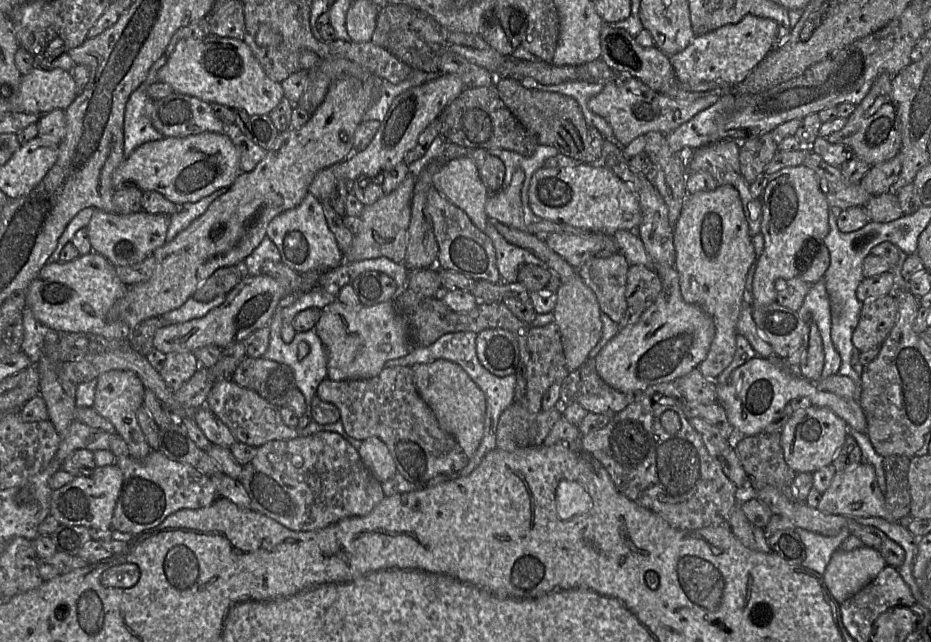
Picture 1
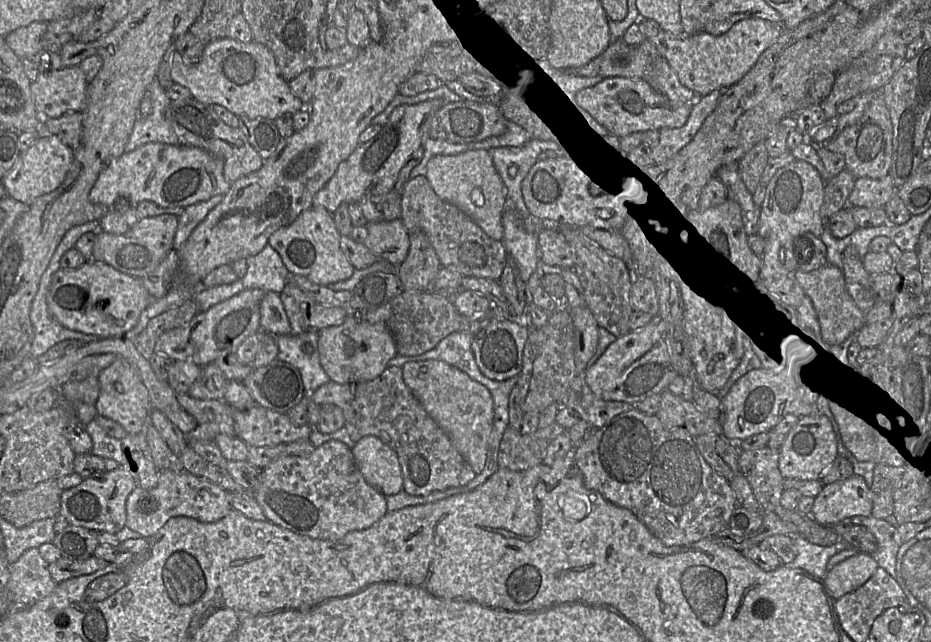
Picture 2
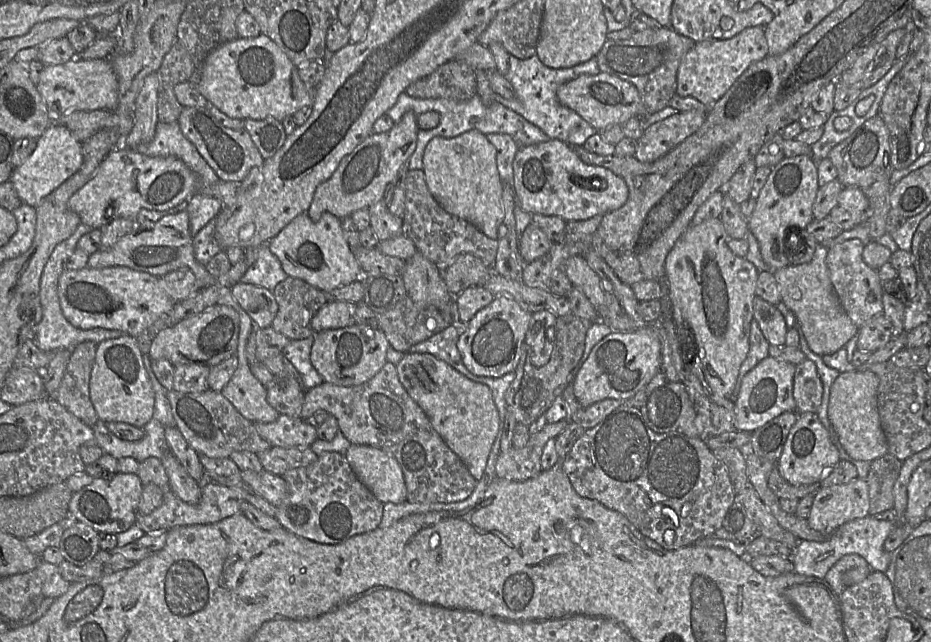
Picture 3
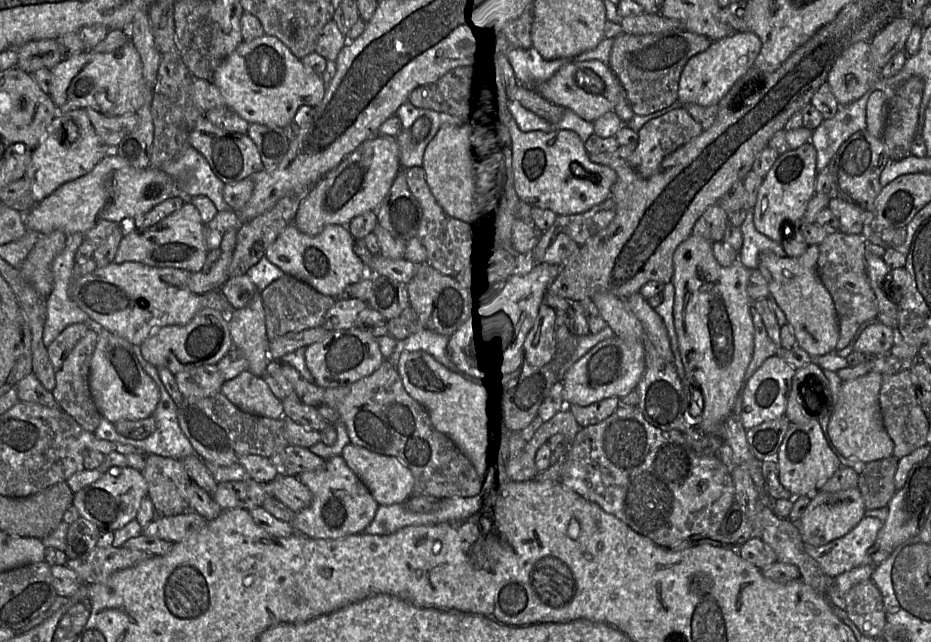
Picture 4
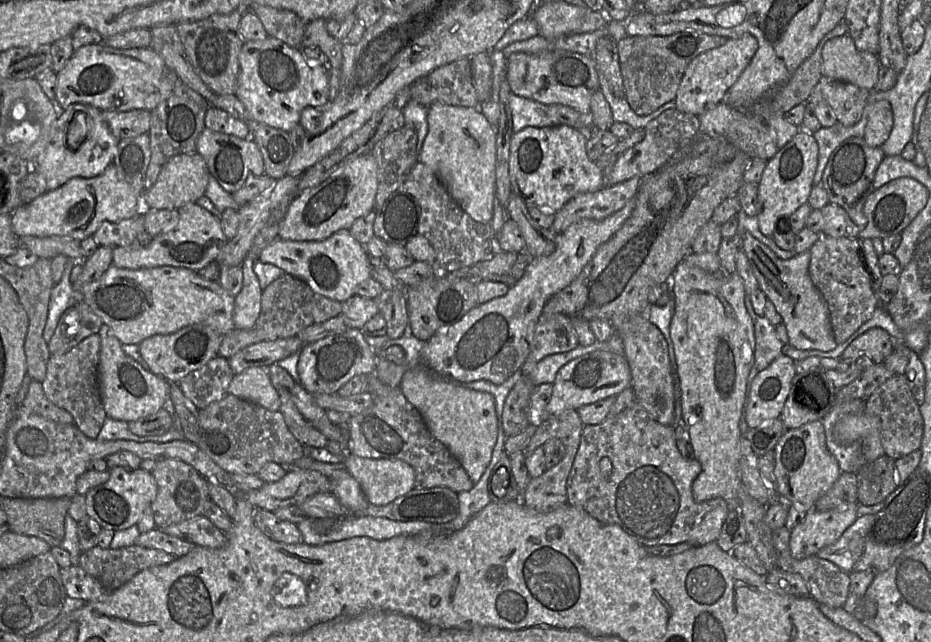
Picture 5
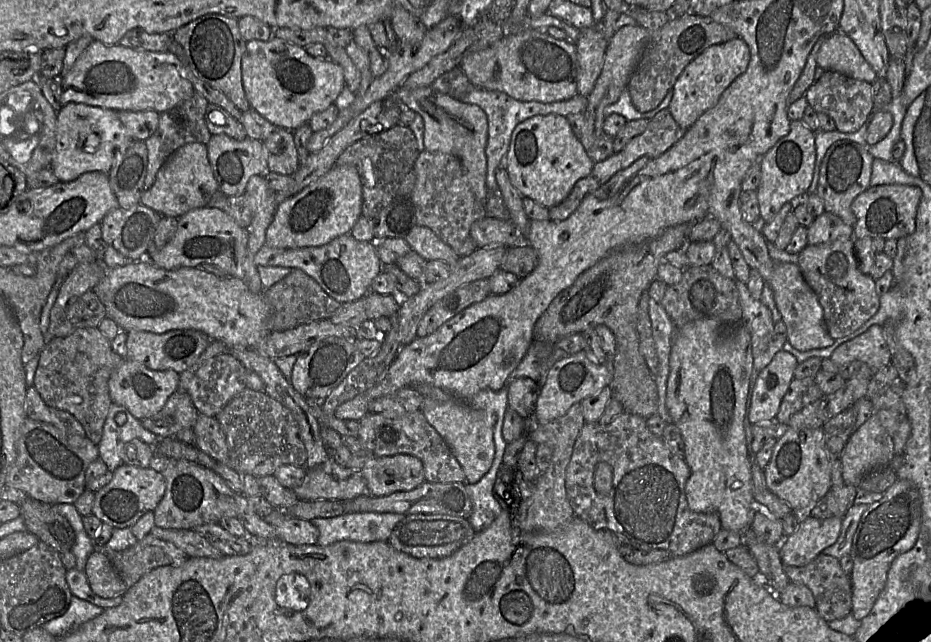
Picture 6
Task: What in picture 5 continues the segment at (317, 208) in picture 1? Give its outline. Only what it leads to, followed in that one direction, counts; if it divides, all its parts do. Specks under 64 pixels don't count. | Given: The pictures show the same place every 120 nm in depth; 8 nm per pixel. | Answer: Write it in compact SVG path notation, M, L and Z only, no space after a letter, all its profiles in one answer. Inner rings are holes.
M340 229L321 241L277 238L261 251L258 260L281 268L305 281L314 292L339 302L354 296L357 286L371 277L369 255L365 246L352 236L350 229Z

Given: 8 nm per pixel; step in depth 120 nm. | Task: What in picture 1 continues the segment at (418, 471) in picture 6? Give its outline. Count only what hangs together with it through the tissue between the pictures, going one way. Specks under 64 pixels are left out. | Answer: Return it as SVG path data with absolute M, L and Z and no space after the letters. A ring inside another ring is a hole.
M378 437L363 440L358 454L365 467L380 483L389 480L397 472L386 444Z

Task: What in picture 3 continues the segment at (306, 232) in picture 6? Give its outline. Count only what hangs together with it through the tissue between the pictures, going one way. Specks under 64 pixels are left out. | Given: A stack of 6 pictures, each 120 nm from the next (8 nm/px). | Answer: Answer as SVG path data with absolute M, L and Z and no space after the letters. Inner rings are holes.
M408 111L389 131L366 138L341 160L333 175L317 187L306 214L313 222L318 222L324 212L330 212L341 219L351 216L357 210L368 209L382 200L387 185L396 178L414 153L418 131L417 115Z

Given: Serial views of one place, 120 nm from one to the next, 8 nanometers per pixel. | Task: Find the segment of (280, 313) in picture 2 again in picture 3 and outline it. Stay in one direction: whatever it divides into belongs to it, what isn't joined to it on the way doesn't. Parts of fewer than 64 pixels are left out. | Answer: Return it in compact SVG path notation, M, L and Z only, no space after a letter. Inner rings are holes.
M238 282L231 287L231 293L253 321L253 329L271 327L278 311L278 304L270 290Z

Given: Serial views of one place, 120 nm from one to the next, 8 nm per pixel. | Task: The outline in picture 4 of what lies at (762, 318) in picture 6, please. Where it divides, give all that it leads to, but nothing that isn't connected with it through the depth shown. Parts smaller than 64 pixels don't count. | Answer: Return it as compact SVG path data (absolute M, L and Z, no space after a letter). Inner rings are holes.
M752 305L750 308L754 325L754 349L752 359L747 367L741 387L746 387L750 377L760 368L764 361L777 354L779 347L769 338L763 321Z

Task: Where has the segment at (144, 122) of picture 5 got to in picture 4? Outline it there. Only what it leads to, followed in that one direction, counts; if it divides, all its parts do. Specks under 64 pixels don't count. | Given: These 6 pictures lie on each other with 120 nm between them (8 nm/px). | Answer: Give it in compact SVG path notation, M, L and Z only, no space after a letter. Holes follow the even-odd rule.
M86 108L85 110L96 134L110 151L114 151L121 140L131 133L138 123L136 113L106 116L92 108Z

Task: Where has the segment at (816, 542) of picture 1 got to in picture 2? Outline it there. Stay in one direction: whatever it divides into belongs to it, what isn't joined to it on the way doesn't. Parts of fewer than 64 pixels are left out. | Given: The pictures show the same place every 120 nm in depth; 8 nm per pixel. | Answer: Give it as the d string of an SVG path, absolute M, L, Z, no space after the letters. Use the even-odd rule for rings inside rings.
M801 536L793 538L793 544L797 549L797 555L786 566L803 569L818 577L825 577L827 573L826 565L833 555L842 550L854 548L845 540L838 541L832 545L821 546L810 543Z

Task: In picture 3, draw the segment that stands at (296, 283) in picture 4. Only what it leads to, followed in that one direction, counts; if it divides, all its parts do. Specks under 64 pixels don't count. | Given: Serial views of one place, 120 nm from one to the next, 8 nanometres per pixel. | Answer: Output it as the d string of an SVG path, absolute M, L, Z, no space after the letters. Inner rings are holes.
M288 276L276 285L272 293L278 311L271 328L291 341L313 336L311 319L328 302L324 292L301 279Z

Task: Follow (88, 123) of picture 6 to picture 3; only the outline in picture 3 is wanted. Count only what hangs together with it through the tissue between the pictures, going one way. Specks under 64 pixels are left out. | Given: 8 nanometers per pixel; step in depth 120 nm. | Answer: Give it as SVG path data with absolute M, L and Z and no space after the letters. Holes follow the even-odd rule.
M54 121L37 139L37 147L34 152L21 164L14 168L10 181L23 203L36 208L42 200L50 195L55 189L73 176L83 163L82 144L78 142L70 130L58 121Z

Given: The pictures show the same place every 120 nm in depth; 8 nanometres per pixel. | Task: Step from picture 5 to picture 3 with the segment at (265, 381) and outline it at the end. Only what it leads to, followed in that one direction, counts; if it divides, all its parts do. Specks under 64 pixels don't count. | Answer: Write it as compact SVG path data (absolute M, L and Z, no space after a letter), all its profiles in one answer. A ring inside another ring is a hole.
M222 287L222 291L219 290L218 305L225 305L233 308L239 315L239 336L236 355L238 358L238 366L234 372L232 378L227 385L220 392L236 410L246 419L253 423L271 423L274 422L280 413L276 411L267 401L267 388L257 380L250 370L250 365L246 356L246 345L249 336L253 332L253 321L249 315L240 307L238 302L234 299L231 288Z

